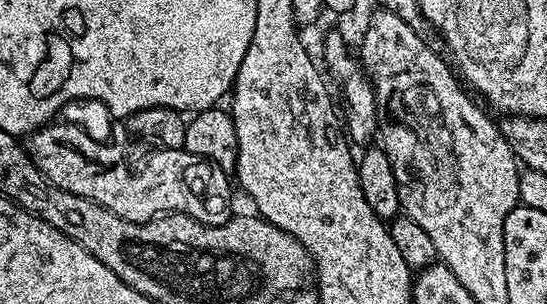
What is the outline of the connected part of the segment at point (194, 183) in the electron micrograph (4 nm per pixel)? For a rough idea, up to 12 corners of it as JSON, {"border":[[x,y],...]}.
{"border":[[75,124],[30,133],[53,186],[144,224],[232,215],[228,173],[182,148],[130,172]]}

